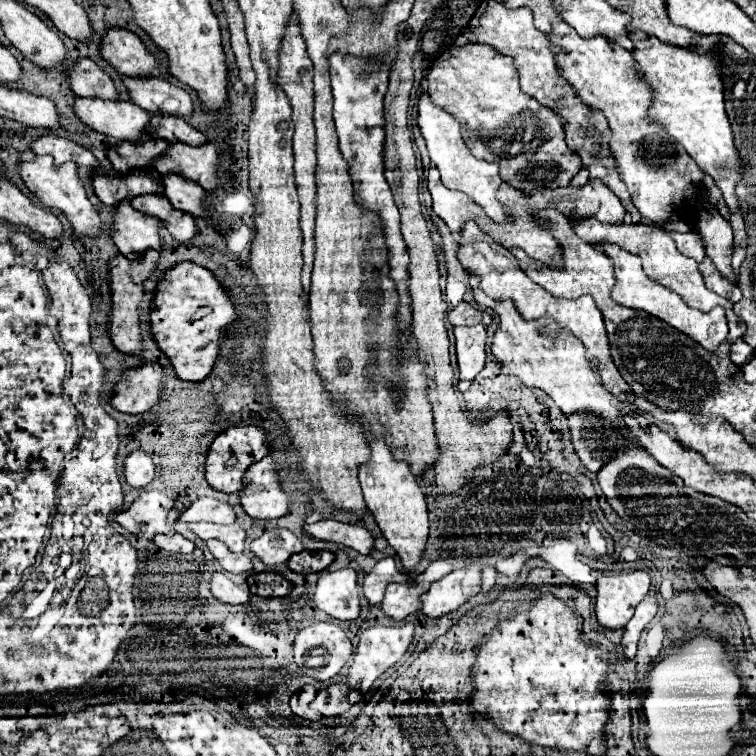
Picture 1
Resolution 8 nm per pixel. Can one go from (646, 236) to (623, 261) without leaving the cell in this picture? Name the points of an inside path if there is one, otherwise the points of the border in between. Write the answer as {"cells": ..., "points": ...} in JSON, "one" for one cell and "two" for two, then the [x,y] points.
{"cells":"two","points":[[598,246],[601,243],[609,242],[617,244],[628,252],[637,254],[641,258],[644,272],[652,280],[657,280],[658,283]]}

